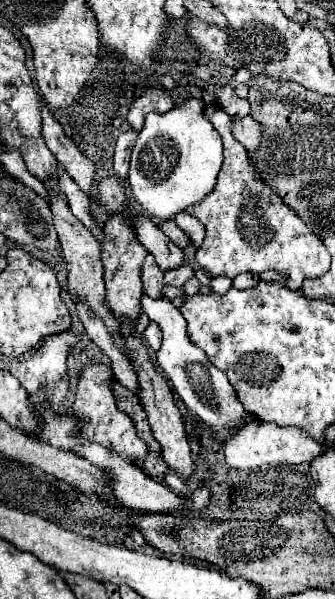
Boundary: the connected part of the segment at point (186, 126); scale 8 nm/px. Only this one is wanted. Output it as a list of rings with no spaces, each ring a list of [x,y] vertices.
[[[190,98],[182,102],[180,106],[174,106],[166,114],[150,112],[146,116],[144,128],[138,134],[136,146],[132,150],[132,162],[130,162],[130,188],[136,198],[136,202],[142,206],[144,214],[154,216],[158,220],[172,220],[178,212],[184,212],[188,206],[204,200],[208,194],[212,194],[216,186],[218,172],[224,164],[224,146],[222,138],[212,126],[212,122],[202,114],[204,100],[202,98]]]

